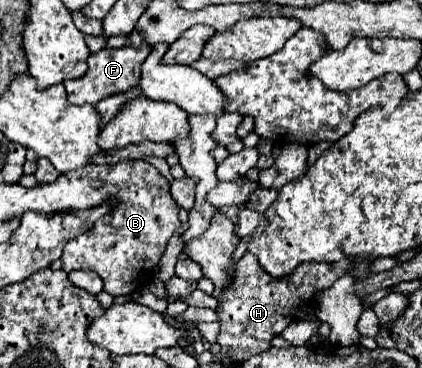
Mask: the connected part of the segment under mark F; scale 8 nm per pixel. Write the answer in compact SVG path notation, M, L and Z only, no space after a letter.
M141 44L139 48L131 48L131 46L123 46L117 50L99 50L95 54L89 56L87 64L89 70L83 78L79 80L67 80L63 86L67 90L67 98L71 104L97 104L99 100L119 94L119 92L127 92L129 88L135 88L139 84L139 76L141 76L141 64L143 60L149 56L151 46L149 44Z

